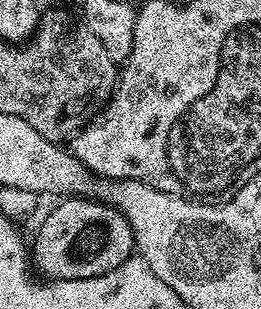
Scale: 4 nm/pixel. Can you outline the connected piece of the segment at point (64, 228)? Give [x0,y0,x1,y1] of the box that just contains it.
[30,197,136,280]

